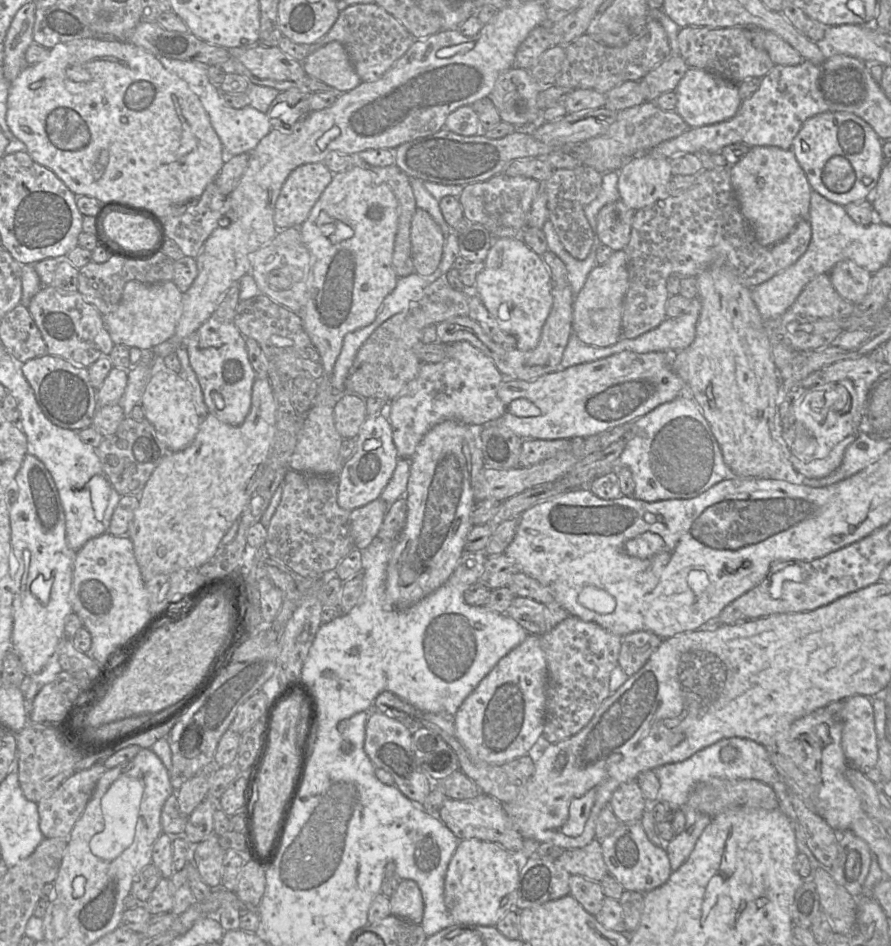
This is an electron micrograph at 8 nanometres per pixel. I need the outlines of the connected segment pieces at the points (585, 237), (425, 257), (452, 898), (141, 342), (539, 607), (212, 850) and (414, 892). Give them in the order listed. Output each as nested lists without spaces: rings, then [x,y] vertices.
[[[579,165],[573,169],[554,169],[550,178],[542,184],[547,195],[548,219],[565,250],[578,260],[588,256],[593,244],[593,232],[584,209],[597,197],[602,175],[592,167]]]
[[[417,208],[410,230],[414,272],[422,277],[428,277],[436,271],[442,258],[445,238],[431,215]]]
[[[477,838],[460,840],[450,860],[444,887],[444,902],[455,921],[496,926],[511,910],[516,910],[520,861],[501,845]]]
[[[172,280],[152,284],[128,281],[116,309],[103,316],[113,343],[149,352],[154,346],[171,338],[182,314],[183,294]]]
[[[515,596],[505,614],[517,621],[529,634],[542,636],[551,629],[551,613],[547,605],[531,598]]]
[[[214,833],[193,847],[193,863],[202,880],[211,888],[221,887],[224,853]]]
[[[400,879],[396,891],[389,897],[390,913],[411,923],[420,924],[424,902],[418,884],[411,879]]]

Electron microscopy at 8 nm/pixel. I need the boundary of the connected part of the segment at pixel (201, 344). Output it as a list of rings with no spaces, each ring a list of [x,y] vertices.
[[[210,317],[186,340],[186,350],[208,412],[221,422],[238,426],[251,408],[252,387],[257,375],[248,359],[246,338],[233,322]]]

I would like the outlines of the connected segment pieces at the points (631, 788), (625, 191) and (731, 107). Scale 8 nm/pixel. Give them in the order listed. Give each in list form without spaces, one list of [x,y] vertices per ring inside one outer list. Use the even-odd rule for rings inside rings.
[[[637,780],[620,785],[612,794],[609,807],[621,823],[641,822],[647,800]]]
[[[642,153],[629,159],[618,171],[620,199],[637,211],[656,203],[667,195],[672,178],[669,159]]]
[[[689,68],[674,91],[677,95],[675,111],[688,124],[689,128],[726,121],[736,114],[742,103],[738,84],[697,68]]]

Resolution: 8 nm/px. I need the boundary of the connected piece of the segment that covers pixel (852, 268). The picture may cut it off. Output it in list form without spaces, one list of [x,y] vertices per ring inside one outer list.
[[[843,260],[833,267],[829,277],[842,298],[858,305],[867,295],[872,274],[851,260]]]

